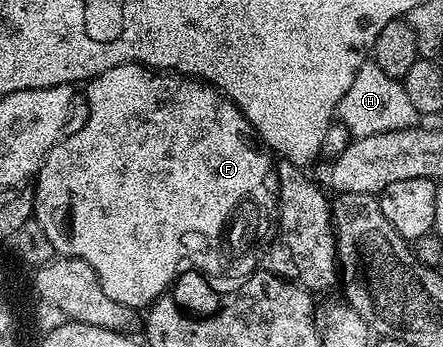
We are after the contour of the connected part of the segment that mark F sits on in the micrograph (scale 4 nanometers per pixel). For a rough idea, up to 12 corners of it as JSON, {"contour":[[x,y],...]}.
{"contour":[[121,63],[33,218],[146,309],[272,171],[200,79]]}

